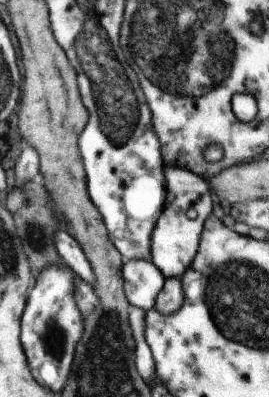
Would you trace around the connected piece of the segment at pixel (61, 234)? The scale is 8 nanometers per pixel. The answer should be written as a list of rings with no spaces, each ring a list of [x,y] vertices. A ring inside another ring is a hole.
[[[59,229],[54,233],[54,245],[61,263],[74,277],[81,278],[92,287],[94,275],[79,244],[65,230]]]

